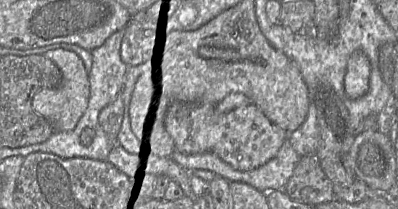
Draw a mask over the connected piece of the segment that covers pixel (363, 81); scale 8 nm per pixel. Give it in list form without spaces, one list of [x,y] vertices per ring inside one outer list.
[[[360,50],[354,51],[347,62],[344,90],[348,98],[356,99],[369,89],[371,66],[367,56]]]

